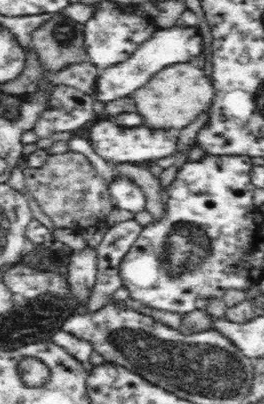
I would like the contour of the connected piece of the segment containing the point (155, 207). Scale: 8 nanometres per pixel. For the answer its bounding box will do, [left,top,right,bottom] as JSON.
[116,164,168,218]

